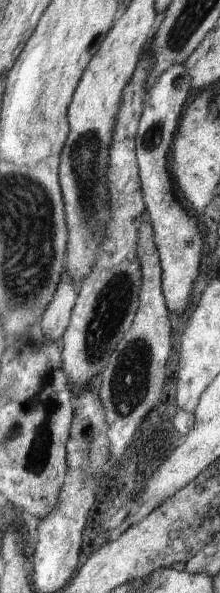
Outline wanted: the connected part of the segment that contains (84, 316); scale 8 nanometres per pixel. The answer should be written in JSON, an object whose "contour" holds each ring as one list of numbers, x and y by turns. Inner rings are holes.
{"contour":[[146,52,146,57,138,61,133,75,133,82,129,82,129,90,125,90,125,106,121,106,121,118,117,118,117,134,113,135,113,170,109,171,109,190,113,190,113,226,109,226,109,238,105,238,100,249,96,268,86,281,79,286,79,294,72,312,72,321,61,340,62,361,65,374,71,384,71,390,89,388,91,378,103,374,106,366,116,350,116,346,123,339,125,333,132,326,139,310,139,294,142,284,141,266,137,258,138,229,147,210,143,201,143,192,140,190,139,164,135,155,136,129,139,128,140,114,145,103,144,82,148,77,152,59]]}

